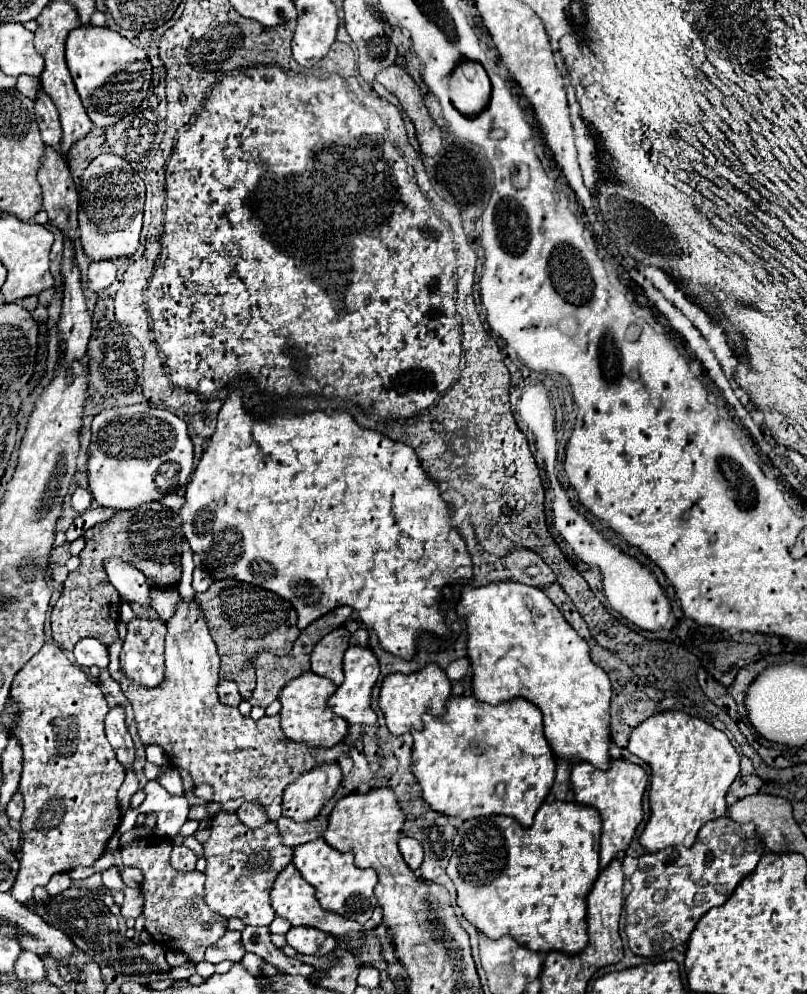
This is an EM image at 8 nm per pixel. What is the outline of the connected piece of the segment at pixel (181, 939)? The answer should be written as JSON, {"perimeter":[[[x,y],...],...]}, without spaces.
{"perimeter":[[[140,838],[128,842],[120,848],[122,864],[140,868],[144,874],[142,880],[142,896],[144,896],[144,918],[146,932],[166,948],[180,948],[190,956],[194,964],[204,960],[204,952],[210,944],[226,932],[226,918],[218,916],[204,902],[204,874],[194,872],[178,872],[170,866],[170,850],[172,842],[164,838]]]}

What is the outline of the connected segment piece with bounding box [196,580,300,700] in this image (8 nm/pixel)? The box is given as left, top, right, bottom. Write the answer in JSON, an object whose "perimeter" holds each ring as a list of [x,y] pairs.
{"perimeter":[[[216,580],[206,592],[196,594],[196,600],[202,606],[210,636],[214,638],[222,660],[220,678],[236,682],[240,696],[248,700],[256,686],[254,668],[246,664],[250,656],[260,652],[286,656],[300,636],[294,606],[270,590],[252,584],[240,584],[236,580]]]}

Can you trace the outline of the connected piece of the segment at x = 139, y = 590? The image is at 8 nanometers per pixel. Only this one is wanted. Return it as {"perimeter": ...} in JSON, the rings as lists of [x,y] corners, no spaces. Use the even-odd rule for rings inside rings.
{"perimeter":[[[108,558],[104,562],[104,570],[108,574],[110,584],[118,590],[122,598],[126,598],[130,604],[140,604],[150,608],[148,600],[150,586],[146,584],[146,576],[136,566],[120,558]]]}

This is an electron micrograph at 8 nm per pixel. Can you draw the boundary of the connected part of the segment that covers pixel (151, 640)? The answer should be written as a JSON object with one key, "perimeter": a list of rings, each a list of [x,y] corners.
{"perimeter":[[[134,616],[126,628],[128,634],[120,652],[122,672],[142,686],[158,686],[164,680],[166,622]]]}

